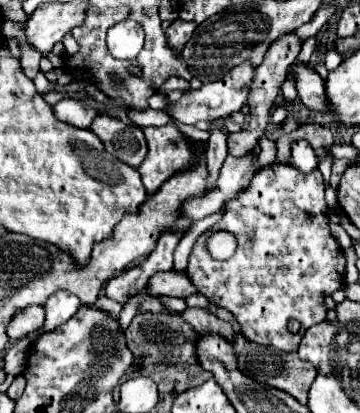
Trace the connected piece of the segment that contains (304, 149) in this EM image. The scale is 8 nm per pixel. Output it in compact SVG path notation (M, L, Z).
M293 140L291 142L291 158L289 158L289 166L297 168L299 172L313 172L319 166L319 158L315 154L315 150L305 142L305 140Z

